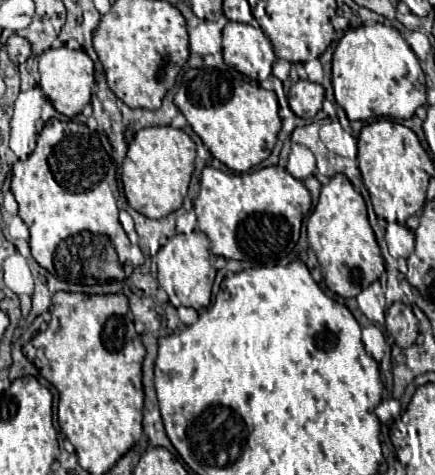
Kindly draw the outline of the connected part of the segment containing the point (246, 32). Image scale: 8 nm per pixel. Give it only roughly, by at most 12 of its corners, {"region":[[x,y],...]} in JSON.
{"region":[[259,27],[223,29],[229,67],[265,81],[277,59]]}

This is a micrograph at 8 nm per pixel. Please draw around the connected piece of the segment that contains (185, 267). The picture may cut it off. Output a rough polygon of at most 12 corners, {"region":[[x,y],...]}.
{"region":[[177,233],[157,253],[173,307],[205,309],[217,270],[205,233]]}

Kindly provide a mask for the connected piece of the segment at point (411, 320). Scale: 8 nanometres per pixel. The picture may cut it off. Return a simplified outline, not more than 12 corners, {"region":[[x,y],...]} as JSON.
{"region":[[393,303],[385,329],[399,347],[417,339],[417,319],[403,303]]}

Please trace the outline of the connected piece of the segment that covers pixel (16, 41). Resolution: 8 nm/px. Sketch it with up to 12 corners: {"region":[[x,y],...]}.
{"region":[[11,35],[9,59],[19,65],[31,55],[29,41]]}

